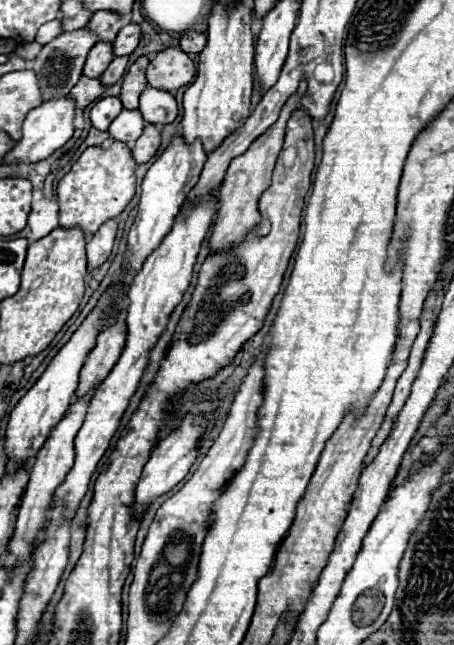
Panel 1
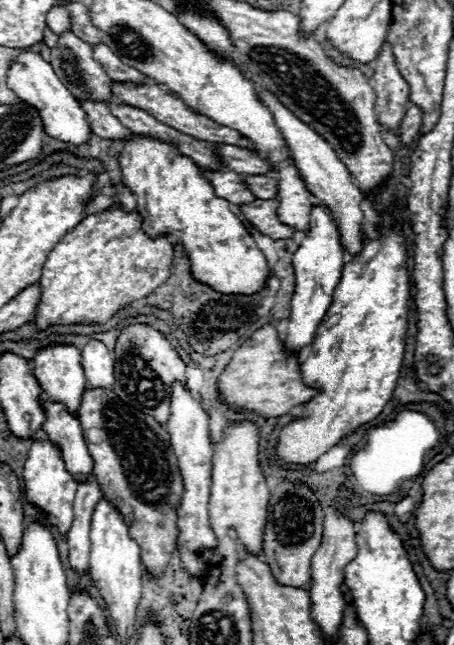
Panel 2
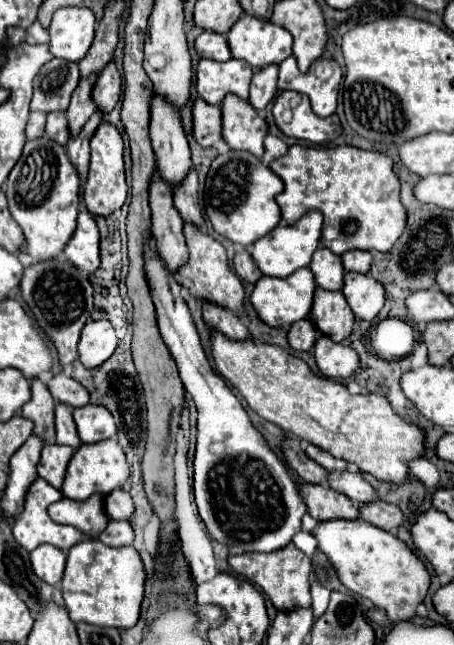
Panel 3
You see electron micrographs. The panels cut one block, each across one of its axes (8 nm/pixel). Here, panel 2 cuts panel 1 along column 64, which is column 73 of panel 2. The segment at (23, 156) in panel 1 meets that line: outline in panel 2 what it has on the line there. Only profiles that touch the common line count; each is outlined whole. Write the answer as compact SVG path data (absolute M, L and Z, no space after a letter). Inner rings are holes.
M20 48L18 58L8 68L8 86L16 92L18 98L22 98L26 104L32 104L32 108L40 112L40 120L48 136L72 144L84 144L90 138L92 130L86 122L84 110L80 108L78 100L68 92L68 88L62 84L62 80L56 76L52 64L46 62L40 54Z

